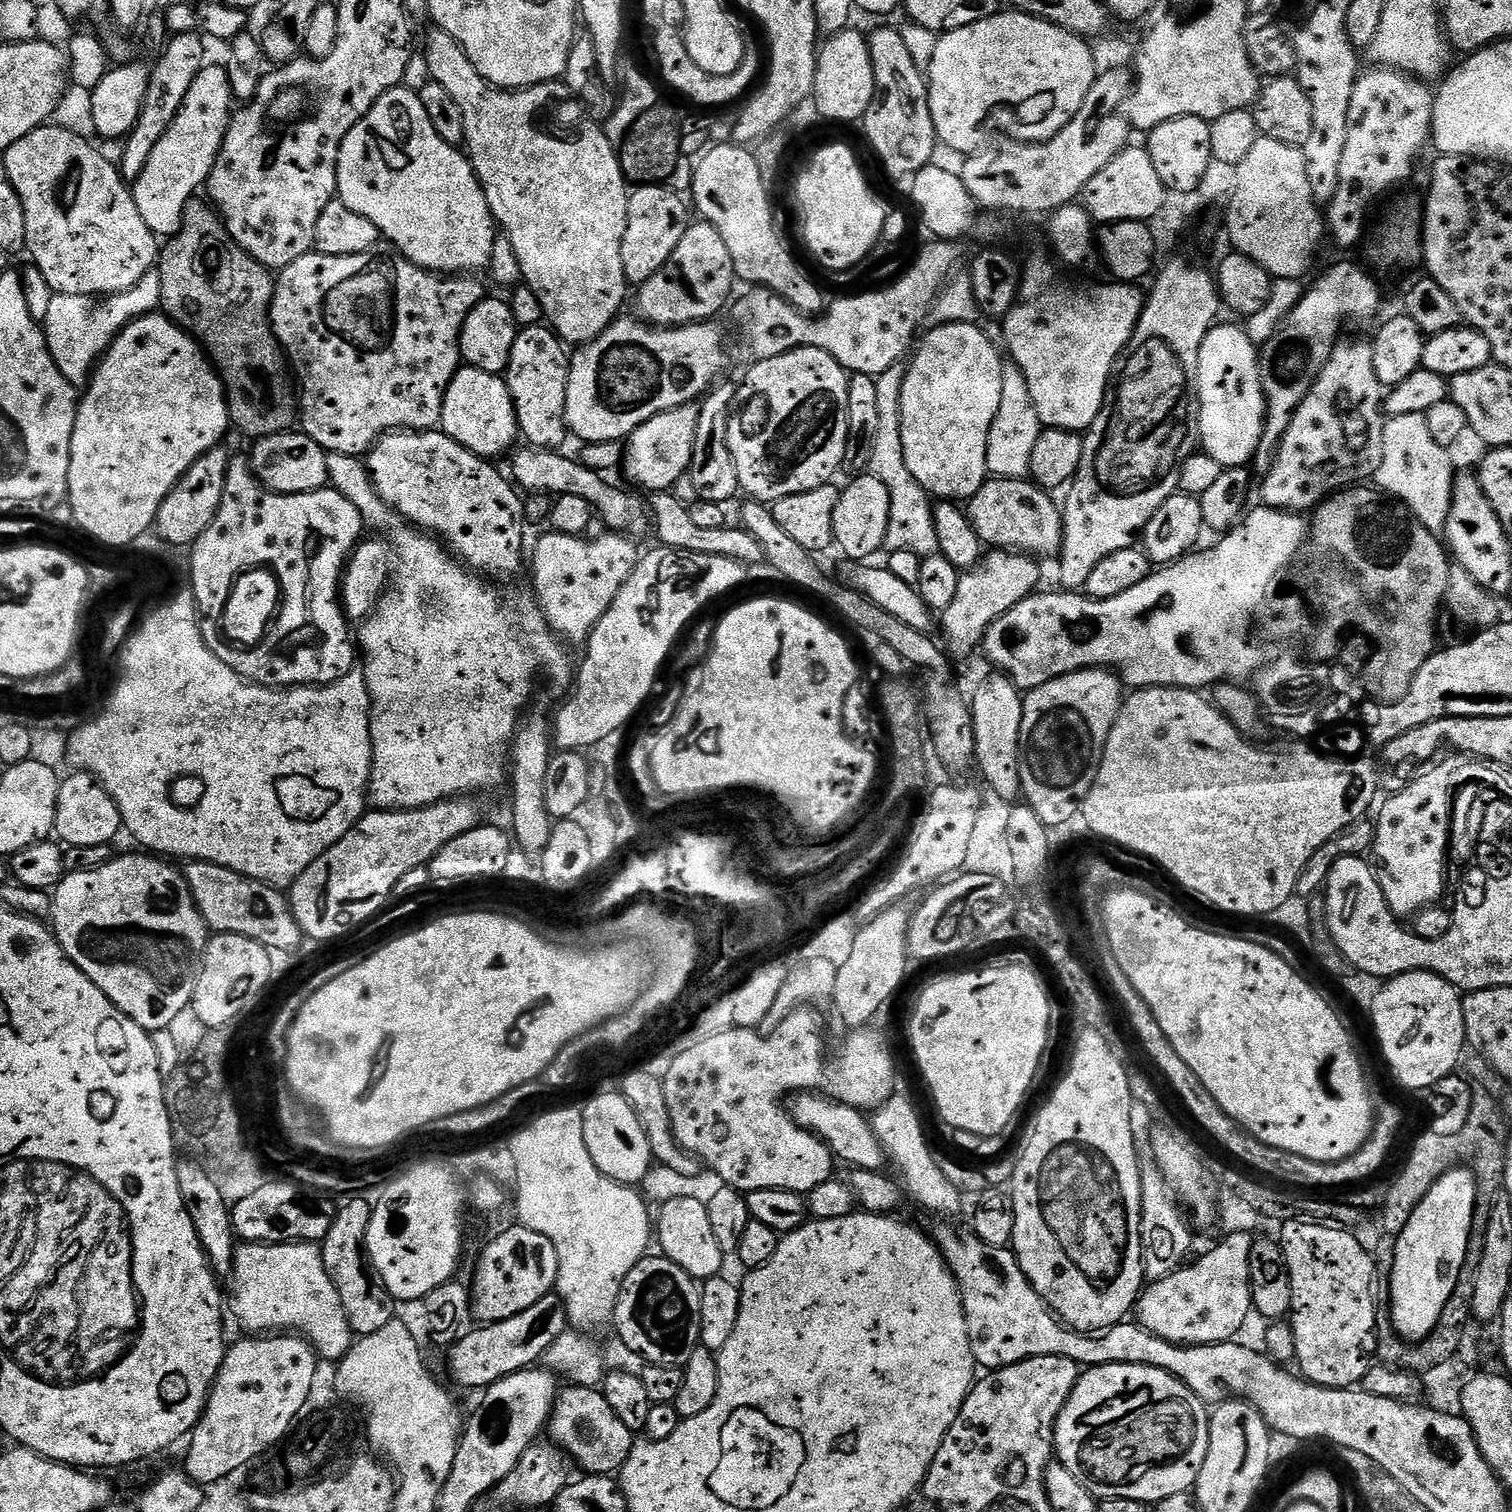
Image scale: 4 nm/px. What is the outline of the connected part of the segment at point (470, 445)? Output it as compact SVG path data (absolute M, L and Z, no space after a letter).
M460 367L444 395L439 427L475 456L496 458L492 456L507 453L513 447L511 444L518 440L518 425L505 377L477 368Z

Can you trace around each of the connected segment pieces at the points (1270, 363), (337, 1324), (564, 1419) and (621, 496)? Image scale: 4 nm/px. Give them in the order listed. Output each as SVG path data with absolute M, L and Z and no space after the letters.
M1336 264L1325 276L1320 276L1312 284L1312 289L1293 306L1288 317L1280 324L1280 329L1265 342L1259 353L1260 381L1264 387L1266 415L1264 417L1264 437L1260 440L1259 455L1265 458L1273 455L1284 432L1290 426L1296 407L1306 398L1306 394L1314 386L1320 371L1326 366L1330 354L1336 349L1341 339L1340 327L1344 324L1344 316L1353 316L1356 320L1368 320L1380 308L1380 288L1373 273L1367 267L1359 268L1356 264Z
M241 1243L232 1259L230 1312L248 1334L303 1334L321 1361L338 1362L354 1343L342 1298L315 1243Z
M565 1387L559 1393L556 1404L553 1406L551 1419L547 1423L546 1432L547 1435L552 1435L549 1436L551 1443L560 1445L579 1467L580 1464L584 1467L583 1471L585 1473L594 1476L619 1473L634 1443L634 1433L626 1426L622 1426L618 1414L614 1414L614 1410L610 1410L610 1402L606 1402L603 1391L595 1388Z
M524 446L521 452L515 452L511 453L513 456L510 476L525 493L547 494L552 498L575 494L576 497L586 498L586 502L590 502L593 513L598 517L599 523L601 520L605 524L603 526L605 529L629 538L644 536L647 532L649 535L650 513L643 501L622 488L615 488L614 485L607 484L604 481L607 479L601 473L581 464L579 459L572 457L571 460L568 456L559 456L559 451L531 446Z

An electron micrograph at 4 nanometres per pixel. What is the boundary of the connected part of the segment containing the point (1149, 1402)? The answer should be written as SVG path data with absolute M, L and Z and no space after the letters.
M1111 1364L1110 1366L1098 1366L1097 1368L1084 1368L1080 1374L1080 1380L1074 1386L1074 1390L1070 1394L1070 1398L1066 1402L1066 1406L1060 1411L1060 1416L1056 1419L1056 1443L1054 1445L1055 1455L1058 1457L1059 1463L1066 1466L1066 1470L1070 1470L1070 1474L1074 1474L1074 1478L1078 1478L1078 1482L1082 1482L1082 1486L1086 1486L1086 1490L1090 1490L1092 1495L1105 1500L1137 1500L1149 1506L1155 1506L1161 1500L1170 1498L1174 1494L1182 1494L1183 1492L1191 1493L1196 1487L1196 1479L1202 1470L1202 1462L1206 1462L1206 1454L1208 1453L1208 1421L1210 1419L1209 1409L1203 1402L1178 1378L1174 1378L1170 1374L1166 1374L1166 1370L1158 1370L1154 1366L1130 1366L1129 1364Z

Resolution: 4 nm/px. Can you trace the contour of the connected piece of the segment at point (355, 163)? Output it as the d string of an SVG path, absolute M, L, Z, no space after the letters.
M406 87L392 88L389 92L384 92L370 106L368 113L363 116L352 129L346 134L342 146L338 150L338 166L336 167L336 190L338 199L354 214L362 214L362 218L370 218L374 226L378 226L381 237L385 241L389 240L391 247L399 251L401 256L406 257L410 262L414 262L420 268L426 268L430 272L441 274L480 274L480 271L487 269L492 263L494 254L494 242L498 235L498 225L492 219L492 211L486 202L486 194L476 177L476 171L472 168L472 162L467 155L457 145L446 142L430 126L430 118L426 114L426 109L422 107L419 95L413 89Z

